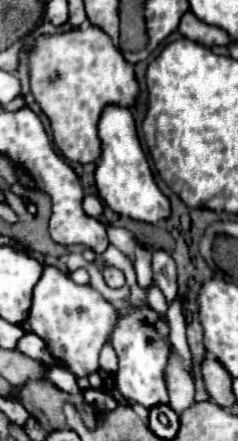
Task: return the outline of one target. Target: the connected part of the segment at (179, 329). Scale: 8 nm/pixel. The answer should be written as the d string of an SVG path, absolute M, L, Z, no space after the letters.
M176 298L172 302L172 306L168 308L168 314L166 314L166 322L168 322L168 328L170 328L170 334L168 334L168 340L172 344L172 348L176 352L180 352L182 360L184 360L184 366L186 370L190 372L192 370L192 356L190 356L190 350L188 350L188 342L186 342L186 320L182 316L182 300Z

